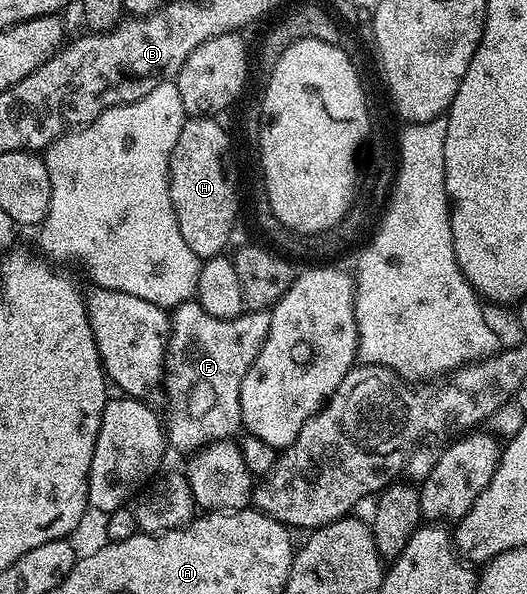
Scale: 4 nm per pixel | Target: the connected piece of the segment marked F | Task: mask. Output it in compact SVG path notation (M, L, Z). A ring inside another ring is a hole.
M195 299L184 301L181 305L175 306L170 313L170 332L168 335L168 351L166 354L166 389L168 385L168 421L166 417L166 441L169 446L172 445L176 449L188 449L187 451L195 451L201 449L203 445L209 445L215 441L227 441L235 438L241 432L242 422L242 403L240 396L242 395L242 379L246 379L246 371L250 371L250 367L254 363L254 359L258 355L258 351L262 347L262 343L266 339L266 335L270 331L271 312L266 309L249 309L238 314L234 319L214 319L214 315L206 315L206 311L202 311L202 307Z

